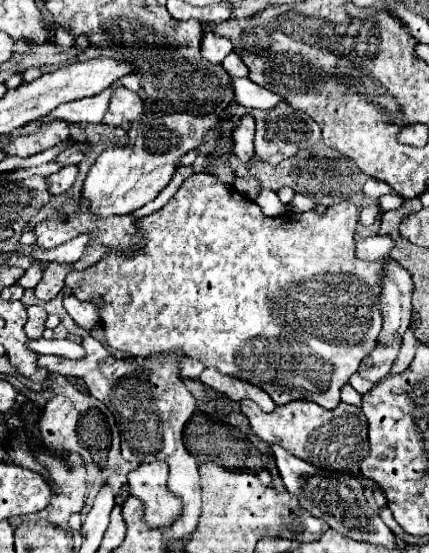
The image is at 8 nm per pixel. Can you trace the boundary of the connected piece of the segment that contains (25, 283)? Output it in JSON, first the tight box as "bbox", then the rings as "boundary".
{"bbox":[17,264,42,288],"boundary":[[[37,264],[26,270],[25,274],[18,280],[17,284],[27,288],[35,288],[42,278],[42,271]]]}

